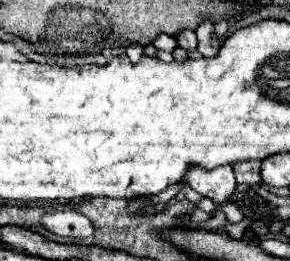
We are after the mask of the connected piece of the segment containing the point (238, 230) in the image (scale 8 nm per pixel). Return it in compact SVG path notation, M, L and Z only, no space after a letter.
M247 217L239 223L230 223L229 221L226 221L223 225L223 230L234 239L242 239L245 229L247 229L251 223L253 223L253 220Z

